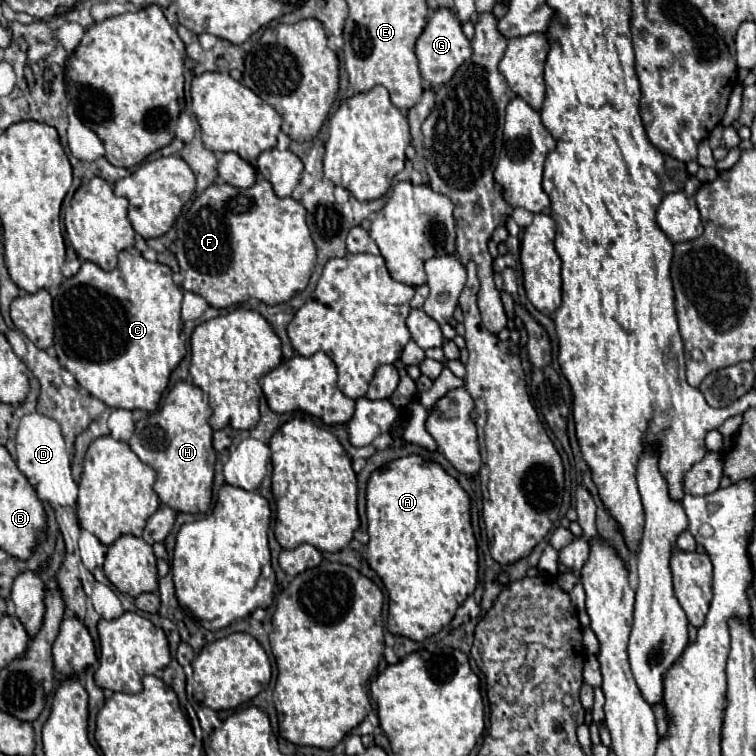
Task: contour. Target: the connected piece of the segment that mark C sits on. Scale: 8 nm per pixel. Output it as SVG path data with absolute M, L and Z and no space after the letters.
M123 250L117 268L111 272L101 270L93 262L83 262L81 270L61 284L61 292L53 300L57 318L55 350L61 366L75 376L79 386L111 408L141 408L153 412L159 406L171 372L185 356L185 344L179 338L183 292L171 276L169 266L149 262L137 250Z

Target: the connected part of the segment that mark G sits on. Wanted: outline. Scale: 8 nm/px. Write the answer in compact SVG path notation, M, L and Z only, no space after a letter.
M437 8L433 12L423 34L417 40L415 52L417 52L417 58L419 58L421 76L425 78L425 82L429 86L441 86L447 80L451 80L455 70L471 56L471 44L465 38L465 34L461 30L461 22L457 20L457 16L453 14L451 8Z

